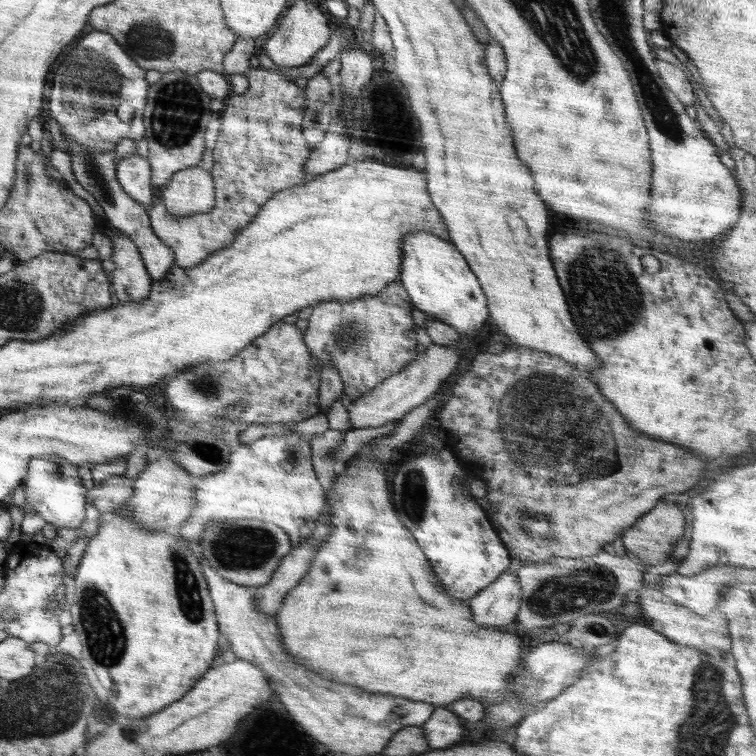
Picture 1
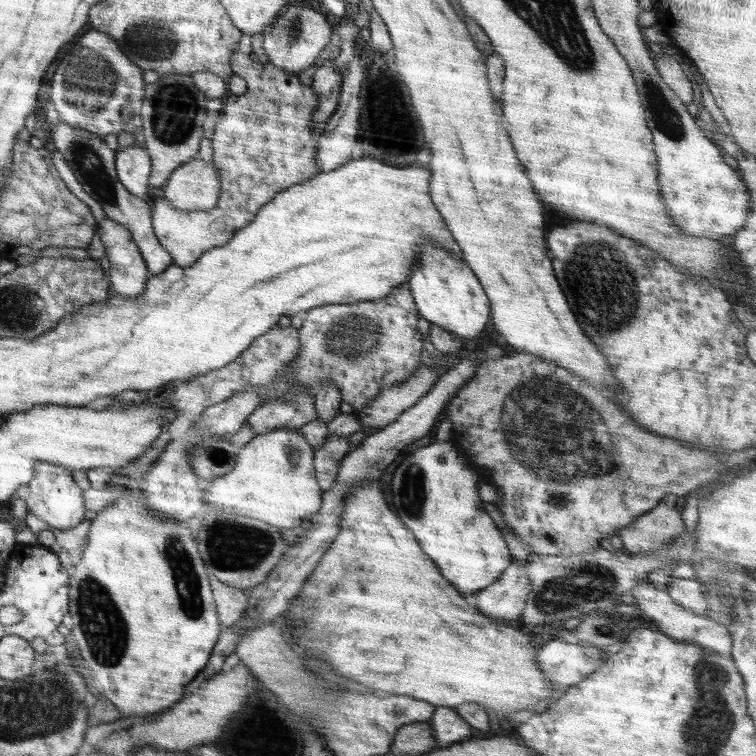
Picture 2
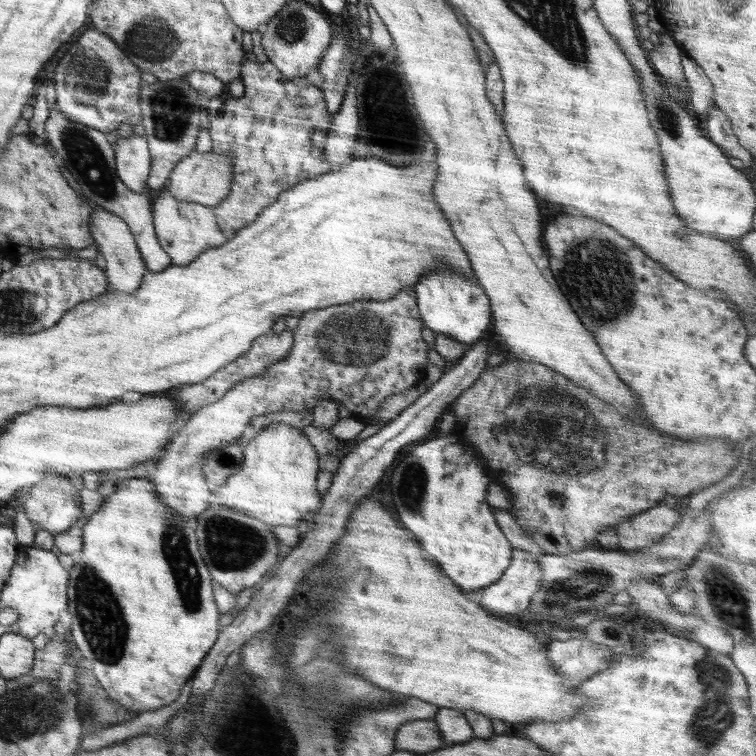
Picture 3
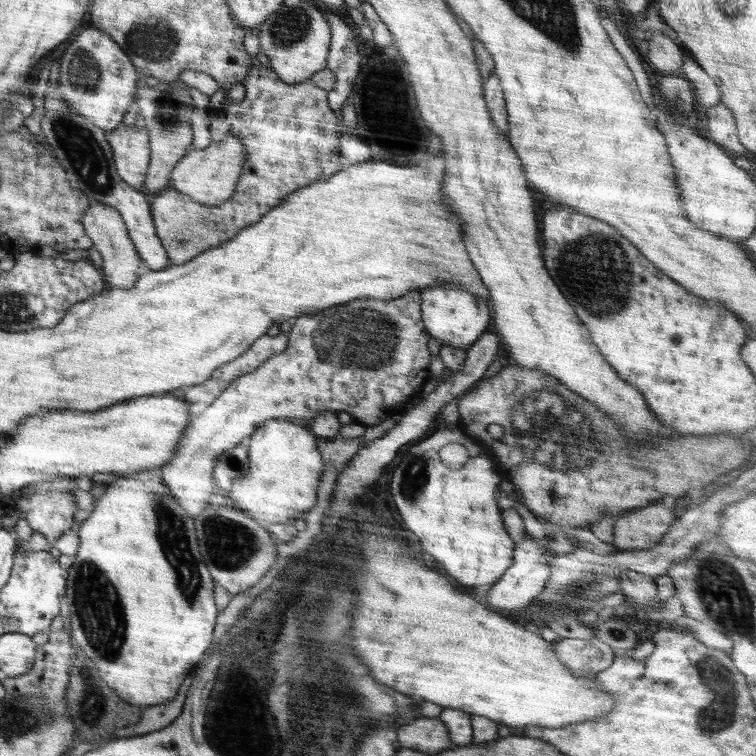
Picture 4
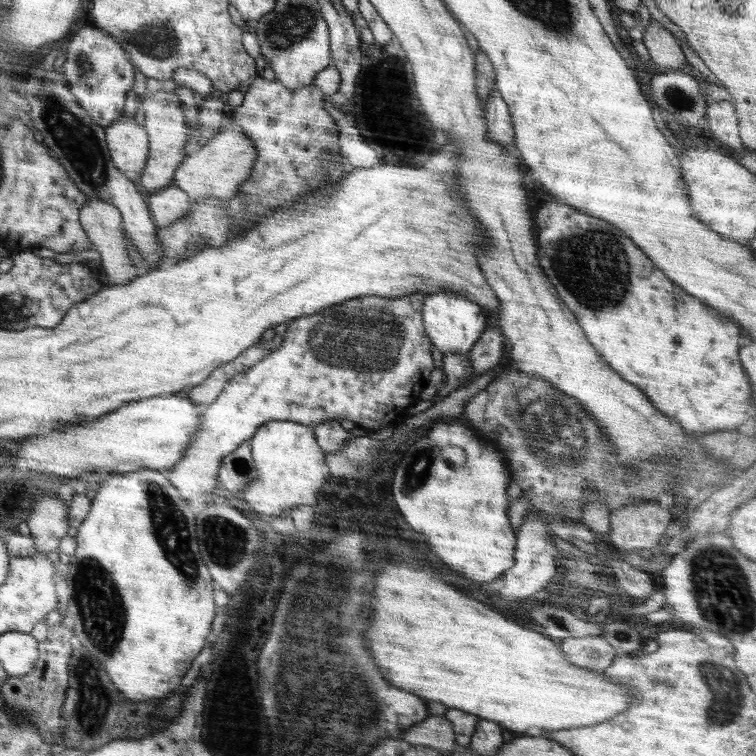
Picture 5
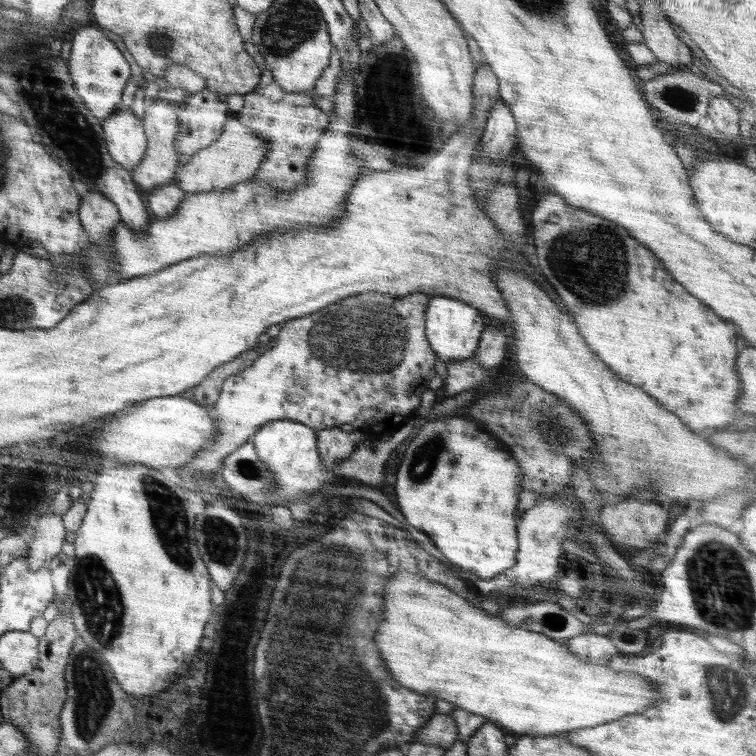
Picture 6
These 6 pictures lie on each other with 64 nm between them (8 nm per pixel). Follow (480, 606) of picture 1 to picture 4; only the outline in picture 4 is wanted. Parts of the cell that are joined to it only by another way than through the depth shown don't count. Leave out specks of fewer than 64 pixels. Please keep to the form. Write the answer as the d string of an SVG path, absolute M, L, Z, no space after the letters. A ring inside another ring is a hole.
M526 533L526 538L522 542L515 544L513 552L512 566L491 586L484 590L488 592L487 606L497 612L517 612L526 607L530 607L536 601L537 596L543 591L551 575L550 565L547 557L550 551L540 550L545 546L543 541L530 538Z

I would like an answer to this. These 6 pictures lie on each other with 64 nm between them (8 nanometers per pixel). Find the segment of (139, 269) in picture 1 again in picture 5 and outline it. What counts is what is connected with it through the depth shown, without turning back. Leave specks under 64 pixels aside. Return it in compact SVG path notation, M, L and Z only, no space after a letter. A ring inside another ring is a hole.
M91 198L80 209L79 221L84 232L88 235L94 249L100 253L102 264L102 274L107 285L120 285L132 282L138 275L138 268L131 263L129 259L125 240L126 234L123 229L123 218L121 212L109 202L97 198Z

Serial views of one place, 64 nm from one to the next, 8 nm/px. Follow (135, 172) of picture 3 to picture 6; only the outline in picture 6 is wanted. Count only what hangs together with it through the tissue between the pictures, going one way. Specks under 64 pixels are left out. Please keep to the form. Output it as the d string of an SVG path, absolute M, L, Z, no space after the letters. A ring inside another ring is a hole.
M120 104L101 125L110 156L131 174L148 148L142 121L129 106Z

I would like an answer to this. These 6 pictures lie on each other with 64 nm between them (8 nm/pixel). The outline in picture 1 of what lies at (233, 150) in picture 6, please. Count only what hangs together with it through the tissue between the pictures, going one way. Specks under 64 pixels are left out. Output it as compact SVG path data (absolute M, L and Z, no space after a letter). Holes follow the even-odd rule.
M199 164L175 172L158 200L162 202L162 209L177 220L194 213L208 212L216 204L212 173Z

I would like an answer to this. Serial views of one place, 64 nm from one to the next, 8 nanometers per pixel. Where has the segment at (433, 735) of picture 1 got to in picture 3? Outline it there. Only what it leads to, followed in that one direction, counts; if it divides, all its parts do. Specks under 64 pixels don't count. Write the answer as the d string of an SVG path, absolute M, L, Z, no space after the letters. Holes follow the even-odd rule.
M440 707L434 716L446 747L473 739L473 730L463 711Z

